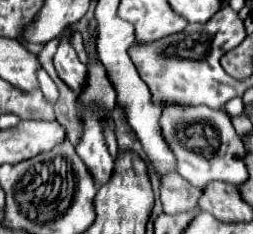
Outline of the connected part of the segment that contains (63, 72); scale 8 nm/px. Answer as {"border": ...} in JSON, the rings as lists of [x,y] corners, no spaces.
{"border":[[[66,28],[66,32],[58,40],[58,50],[54,54],[54,68],[58,76],[72,88],[72,92],[78,96],[88,80],[88,70],[86,64],[82,64],[70,44],[70,34],[72,30]]]}

